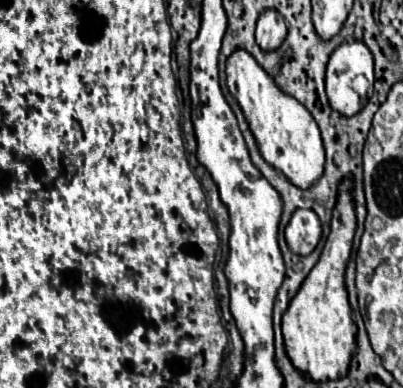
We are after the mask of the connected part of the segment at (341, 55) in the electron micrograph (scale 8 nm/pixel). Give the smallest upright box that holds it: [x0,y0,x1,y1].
[326,40,374,116]

